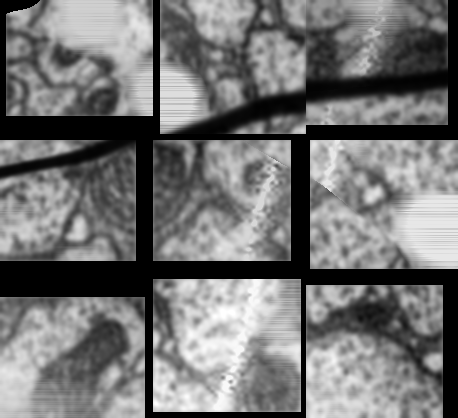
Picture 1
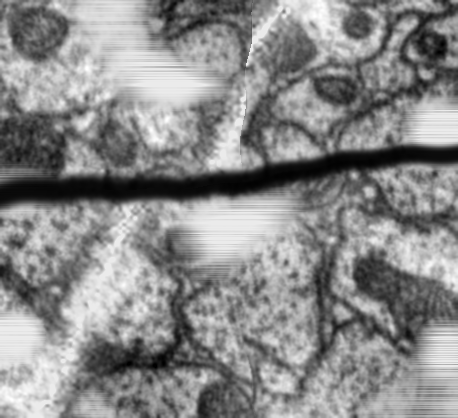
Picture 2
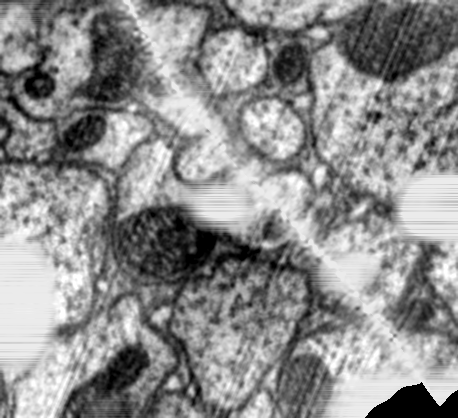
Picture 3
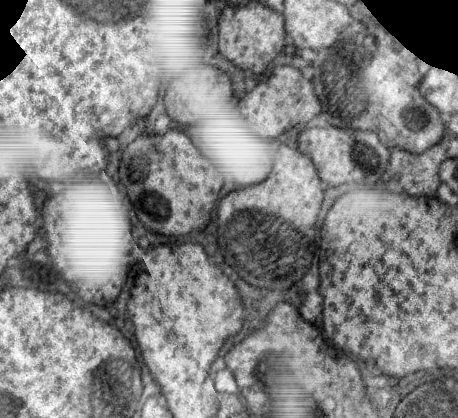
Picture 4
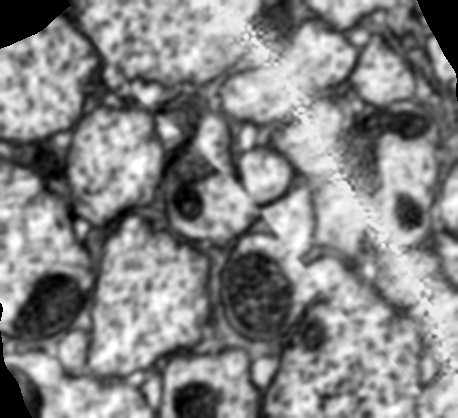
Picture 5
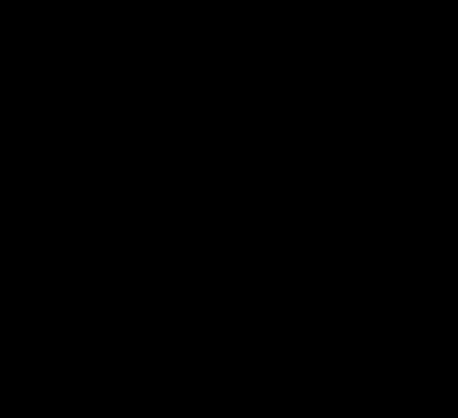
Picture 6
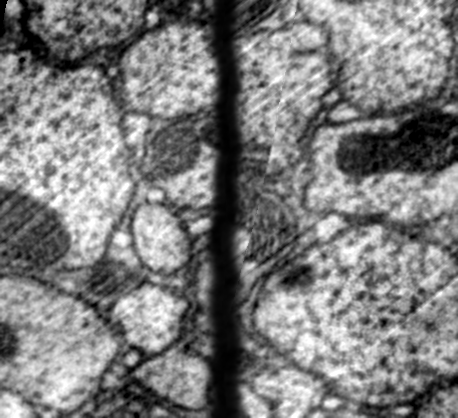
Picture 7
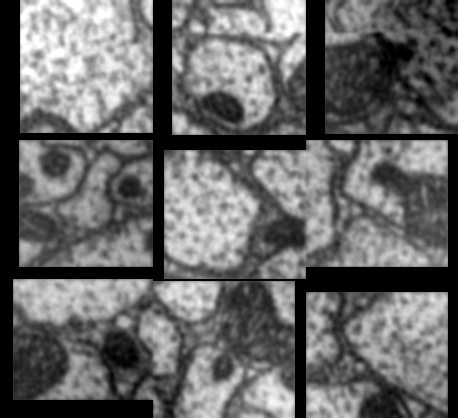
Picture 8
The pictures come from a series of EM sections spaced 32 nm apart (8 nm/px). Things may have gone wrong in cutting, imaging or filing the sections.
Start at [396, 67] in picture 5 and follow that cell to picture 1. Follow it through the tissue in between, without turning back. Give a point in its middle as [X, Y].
[221, 18]

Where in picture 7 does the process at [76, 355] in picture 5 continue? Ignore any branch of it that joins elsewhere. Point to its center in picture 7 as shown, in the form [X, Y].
[300, 36]

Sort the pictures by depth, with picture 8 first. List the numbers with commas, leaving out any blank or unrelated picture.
8, 3, 2, 4, 1, 7, 5

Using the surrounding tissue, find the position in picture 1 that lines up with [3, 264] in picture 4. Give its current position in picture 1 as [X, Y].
[405, 316]

